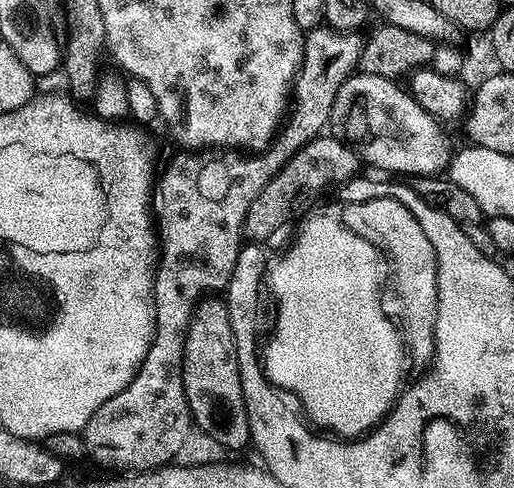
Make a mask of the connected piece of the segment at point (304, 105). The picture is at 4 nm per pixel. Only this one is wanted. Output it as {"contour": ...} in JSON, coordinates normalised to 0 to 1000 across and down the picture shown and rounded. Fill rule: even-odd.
{"contour":[[[644,57],[597,64],[597,68],[591,70],[591,123],[584,143],[576,150],[576,166],[564,195],[564,223],[558,227],[556,248],[547,256],[537,281],[529,285],[519,303],[514,303],[504,311],[469,311],[459,303],[436,303],[426,311],[350,311],[358,316],[339,318],[337,324],[329,328],[327,342],[323,342],[313,357],[309,350],[307,363],[300,373],[296,412],[292,416],[292,428],[300,441],[302,453],[307,457],[307,543],[304,547],[304,568],[296,582],[296,605],[300,607],[300,623],[304,625],[304,678],[300,680],[296,697],[323,697],[323,738],[327,738],[327,742],[323,742],[323,746],[327,746],[327,758],[323,758],[323,816],[327,816],[327,807],[335,807],[335,811],[331,811],[335,820],[319,820],[315,832],[307,832],[307,840],[300,836],[300,844],[296,844],[296,840],[292,840],[292,844],[288,844],[288,840],[284,840],[284,844],[276,840],[276,861],[280,861],[280,865],[276,865],[276,869],[280,869],[280,885],[276,885],[276,889],[280,889],[280,893],[276,893],[276,902],[268,902],[261,914],[257,914],[257,910],[253,910],[253,914],[226,914],[226,910],[218,910],[218,906],[214,906],[214,910],[210,910],[210,906],[195,906],[195,893],[191,893],[191,869],[183,869],[183,859],[177,857],[177,861],[165,869],[160,887],[163,900],[171,906],[173,932],[177,932],[181,941],[187,936],[191,945],[206,955],[245,955],[253,959],[251,963],[261,967],[282,967],[286,963],[300,963],[305,955],[329,953],[329,949],[340,941],[335,936],[364,910],[366,887],[370,887],[372,881],[377,881],[377,867],[374,861],[374,846],[366,834],[366,822],[362,816],[354,816],[354,807],[350,807],[346,795],[342,795],[346,775],[339,770],[339,762],[342,762],[342,750],[339,750],[339,746],[346,742],[346,730],[358,730],[358,715],[362,713],[362,701],[366,697],[366,674],[374,662],[374,650],[381,641],[383,627],[389,625],[399,607],[412,607],[422,598],[442,596],[444,578],[451,572],[451,559],[455,557],[455,541],[463,533],[463,525],[471,510],[471,494],[467,496],[467,488],[473,490],[477,486],[475,453],[479,451],[479,434],[486,434],[486,418],[494,418],[502,393],[510,393],[510,385],[518,385],[518,377],[525,377],[525,369],[531,361],[537,359],[537,355],[541,355],[541,350],[545,350],[545,346],[556,338],[595,293],[625,281],[625,277],[632,273],[634,260],[640,256],[646,238],[646,215],[658,197],[658,180],[665,180],[665,172],[673,172],[673,164],[685,158],[689,145],[695,141],[700,123],[702,92],[702,80],[681,66],[663,66]]]}

